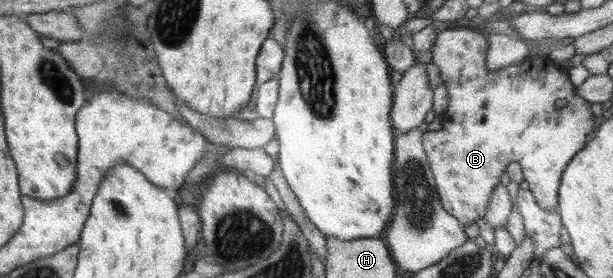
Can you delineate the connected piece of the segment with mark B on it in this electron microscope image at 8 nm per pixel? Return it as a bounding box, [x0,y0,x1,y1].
[422,27,596,224]

